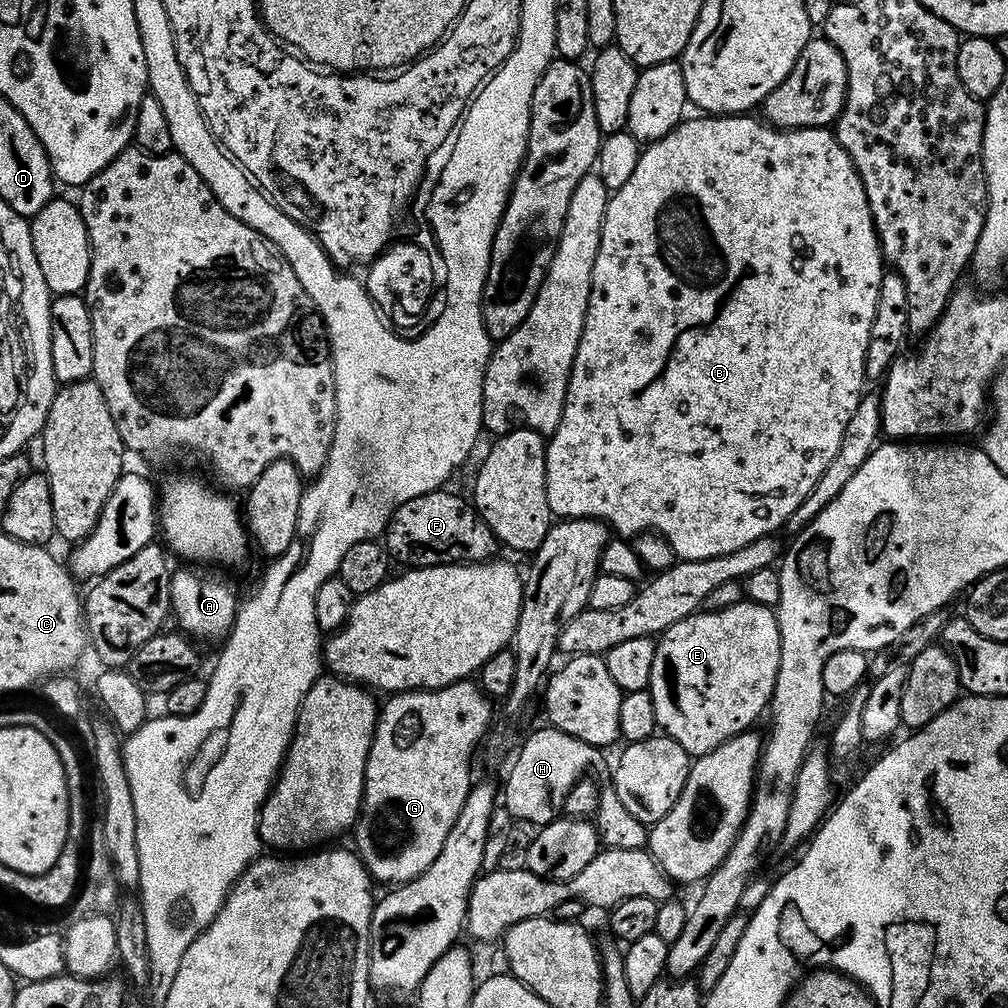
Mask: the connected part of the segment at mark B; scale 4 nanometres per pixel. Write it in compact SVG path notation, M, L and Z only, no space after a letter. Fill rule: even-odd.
M700 114L697 120L685 118L670 134L651 141L641 151L634 174L608 197L606 219L602 222L602 238L598 242L598 258L594 258L594 274L590 282L590 302L586 306L586 318L582 326L582 338L574 354L574 366L570 382L566 386L566 402L558 426L547 437L546 454L546 494L553 517L577 520L600 520L607 524L617 537L631 538L642 532L655 532L673 548L673 554L681 560L701 560L718 558L718 554L730 554L742 550L754 538L771 536L783 529L785 522L798 510L798 506L814 490L822 477L822 472L830 464L831 458L838 453L846 422L850 421L857 409L859 400L866 392L866 342L870 342L870 326L874 326L874 310L878 310L878 286L886 271L886 261L880 251L880 240L876 237L876 227L866 202L866 190L850 154L842 150L836 140L835 131L828 128L793 128L777 130L763 119L755 120L752 114Z

